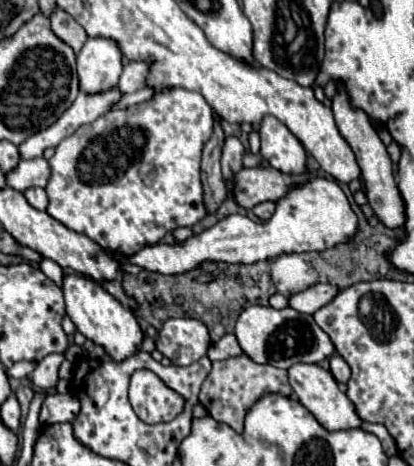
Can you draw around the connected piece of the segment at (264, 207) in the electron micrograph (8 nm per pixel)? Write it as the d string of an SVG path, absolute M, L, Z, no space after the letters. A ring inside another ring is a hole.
M267 201L267 203L259 203L259 205L253 207L253 213L255 213L259 219L263 219L263 221L271 219L273 211L275 211L275 203L269 203L269 201Z

